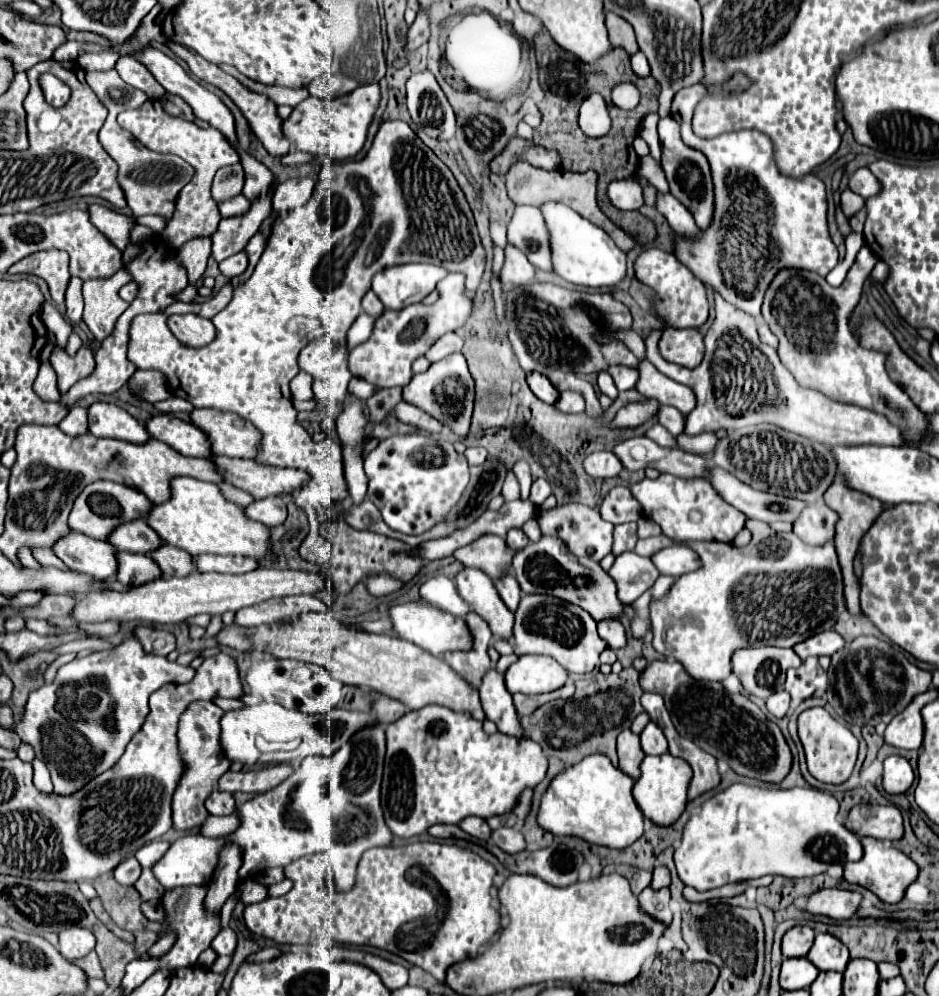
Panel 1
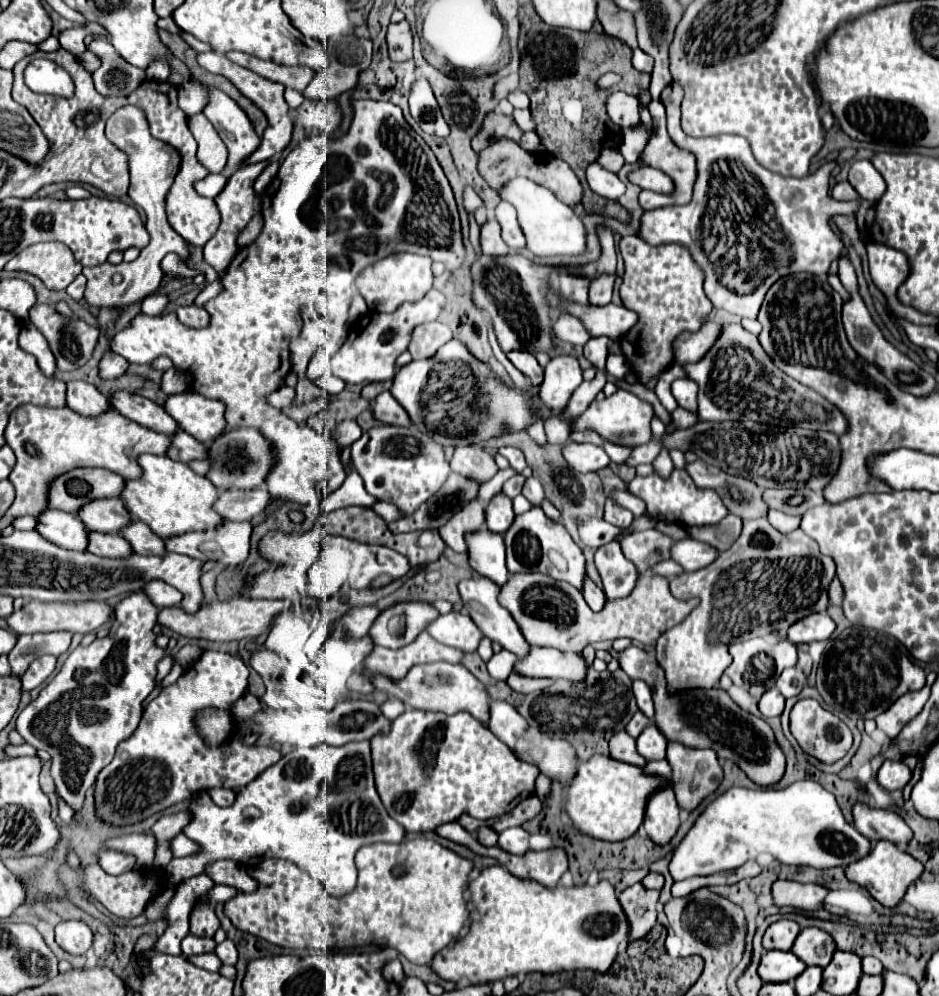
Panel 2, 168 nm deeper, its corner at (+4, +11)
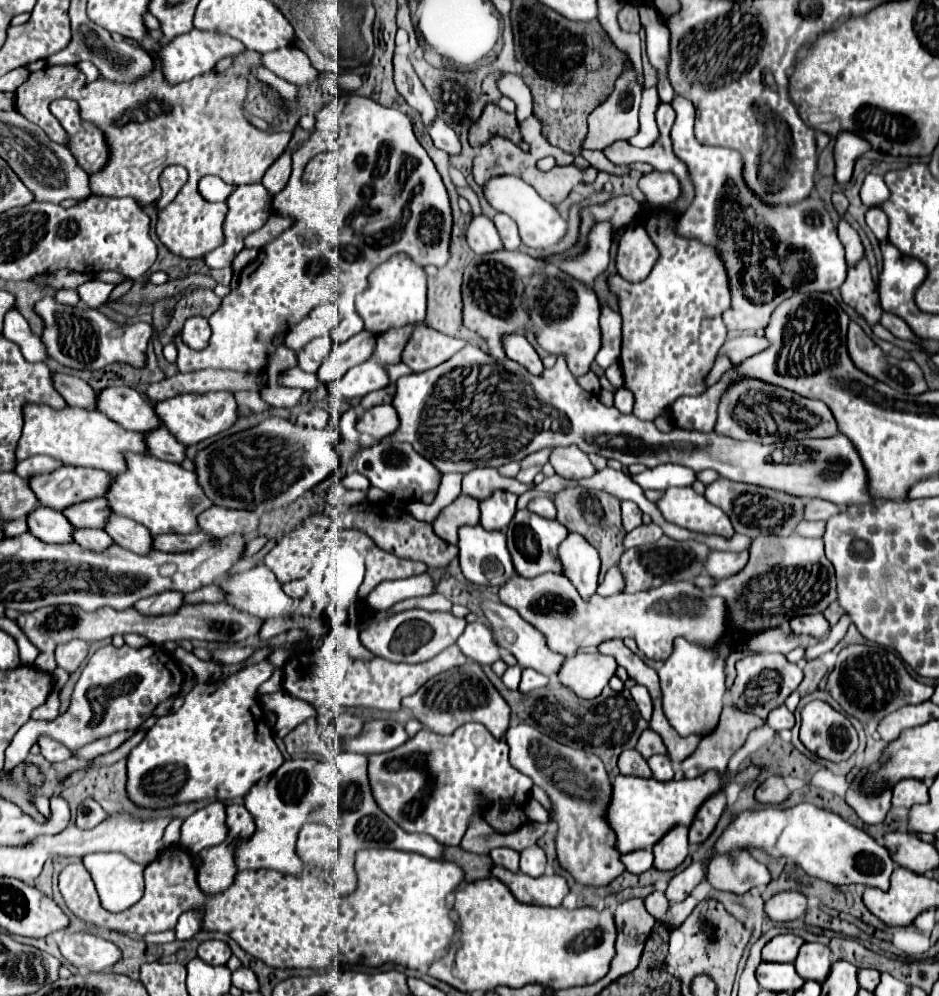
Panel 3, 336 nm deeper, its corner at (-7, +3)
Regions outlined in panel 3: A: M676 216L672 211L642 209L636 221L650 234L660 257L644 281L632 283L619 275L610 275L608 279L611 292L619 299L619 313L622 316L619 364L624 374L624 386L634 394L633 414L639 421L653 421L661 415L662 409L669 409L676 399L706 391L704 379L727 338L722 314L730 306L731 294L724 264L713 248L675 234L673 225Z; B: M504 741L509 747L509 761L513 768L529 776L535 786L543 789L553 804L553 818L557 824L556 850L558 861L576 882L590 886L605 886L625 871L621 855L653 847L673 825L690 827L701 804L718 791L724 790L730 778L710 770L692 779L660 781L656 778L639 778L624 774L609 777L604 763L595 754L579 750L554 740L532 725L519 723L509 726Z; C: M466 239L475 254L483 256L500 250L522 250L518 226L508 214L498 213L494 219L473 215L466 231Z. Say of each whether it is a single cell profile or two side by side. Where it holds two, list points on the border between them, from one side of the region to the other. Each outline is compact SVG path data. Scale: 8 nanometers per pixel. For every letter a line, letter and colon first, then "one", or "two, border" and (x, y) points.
A: one
B: two, border (612, 778), (604, 819), (613, 835), (613, 846), (621, 854)
C: two, border (493, 219), (497, 234), (505, 248)

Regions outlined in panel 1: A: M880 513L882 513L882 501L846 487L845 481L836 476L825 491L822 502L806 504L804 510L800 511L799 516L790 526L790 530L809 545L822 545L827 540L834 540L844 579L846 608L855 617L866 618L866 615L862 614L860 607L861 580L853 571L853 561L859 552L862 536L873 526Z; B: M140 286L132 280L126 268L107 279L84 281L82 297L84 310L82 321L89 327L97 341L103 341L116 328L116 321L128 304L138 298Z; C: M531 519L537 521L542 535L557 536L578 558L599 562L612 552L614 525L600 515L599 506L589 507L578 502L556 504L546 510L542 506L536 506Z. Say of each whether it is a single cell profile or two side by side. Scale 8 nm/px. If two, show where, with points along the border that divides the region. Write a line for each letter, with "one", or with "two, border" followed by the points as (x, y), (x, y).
A: two, border (822, 502), (838, 516), (834, 524), (834, 539)
B: two, border (131, 280), (118, 292), (128, 303)
C: one

